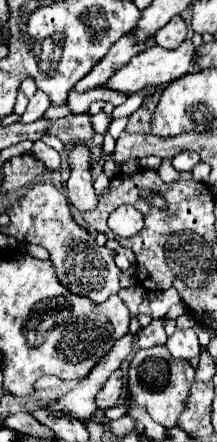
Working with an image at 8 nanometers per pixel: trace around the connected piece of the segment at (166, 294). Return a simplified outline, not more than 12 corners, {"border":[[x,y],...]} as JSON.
{"border":[[174,287],[150,291],[154,319],[164,317],[172,305],[180,303]]}

